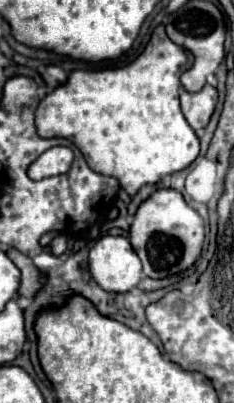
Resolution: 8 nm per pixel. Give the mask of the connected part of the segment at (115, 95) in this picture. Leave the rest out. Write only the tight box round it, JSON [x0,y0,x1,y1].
[35,24,199,194]

